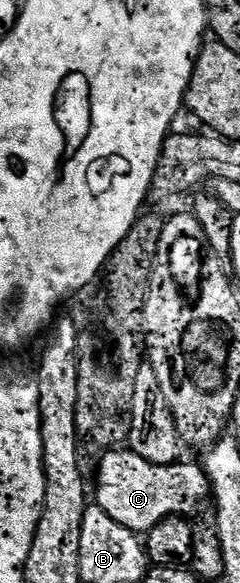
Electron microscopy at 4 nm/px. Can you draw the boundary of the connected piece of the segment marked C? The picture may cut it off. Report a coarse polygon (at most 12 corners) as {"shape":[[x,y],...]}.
{"shape":[[100,458],[94,501],[146,535],[212,493],[202,465]]}

